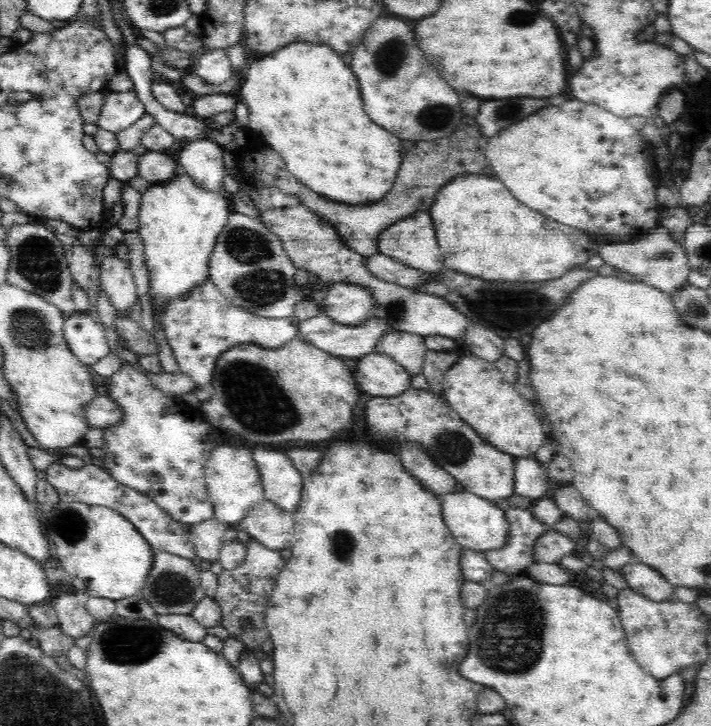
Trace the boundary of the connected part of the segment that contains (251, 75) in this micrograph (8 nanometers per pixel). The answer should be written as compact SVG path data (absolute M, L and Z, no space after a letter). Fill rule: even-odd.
M297 42L263 55L244 72L237 94L248 105L248 127L256 132L256 139L272 147L284 159L292 176L314 192L344 204L358 205L382 200L392 188L404 154L403 141L366 116L358 78L332 48Z

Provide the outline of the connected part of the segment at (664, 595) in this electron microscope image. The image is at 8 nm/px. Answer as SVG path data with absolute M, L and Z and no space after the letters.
M636 563L624 565L620 570L628 581L629 587L644 597L654 601L672 599L675 586L670 584L656 569L646 564Z

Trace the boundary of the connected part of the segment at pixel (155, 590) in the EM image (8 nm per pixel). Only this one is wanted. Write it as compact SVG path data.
M166 551L155 552L142 596L152 604L158 615L166 613L191 614L196 604L206 596L204 589L200 586L200 571L192 559Z

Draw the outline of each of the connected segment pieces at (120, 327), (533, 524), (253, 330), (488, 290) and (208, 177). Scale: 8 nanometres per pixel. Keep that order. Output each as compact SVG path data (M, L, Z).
M120 315L114 320L114 327L119 337L124 339L125 348L133 350L137 355L158 356L160 348L151 334L143 330L142 325L132 321L129 317L122 318Z
M509 508L505 511L509 524L509 535L502 548L484 551L486 560L498 572L510 576L523 576L526 568L534 564L534 544L536 540L551 530L551 526L538 521L530 508Z
M210 280L194 288L182 298L164 306L163 330L181 372L185 372L201 388L209 389L220 354L238 346L252 343L264 348L280 348L299 337L297 319L256 316L233 305Z
M604 264L597 270L576 268L568 271L566 276L560 276L558 280L550 282L494 282L494 280L480 280L474 276L464 276L460 272L452 270L438 271L434 277L430 277L423 285L409 287L411 292L423 292L430 296L437 296L449 302L456 310L460 311L471 323L478 326L491 328L496 334L506 338L518 339L530 334L540 322L544 322L548 316L552 316L554 308L560 308L560 304L566 304L566 296L572 294L582 281L593 276L613 276L619 270Z
M210 138L188 142L177 160L178 173L189 174L204 190L223 192L226 169L222 153L222 146Z

